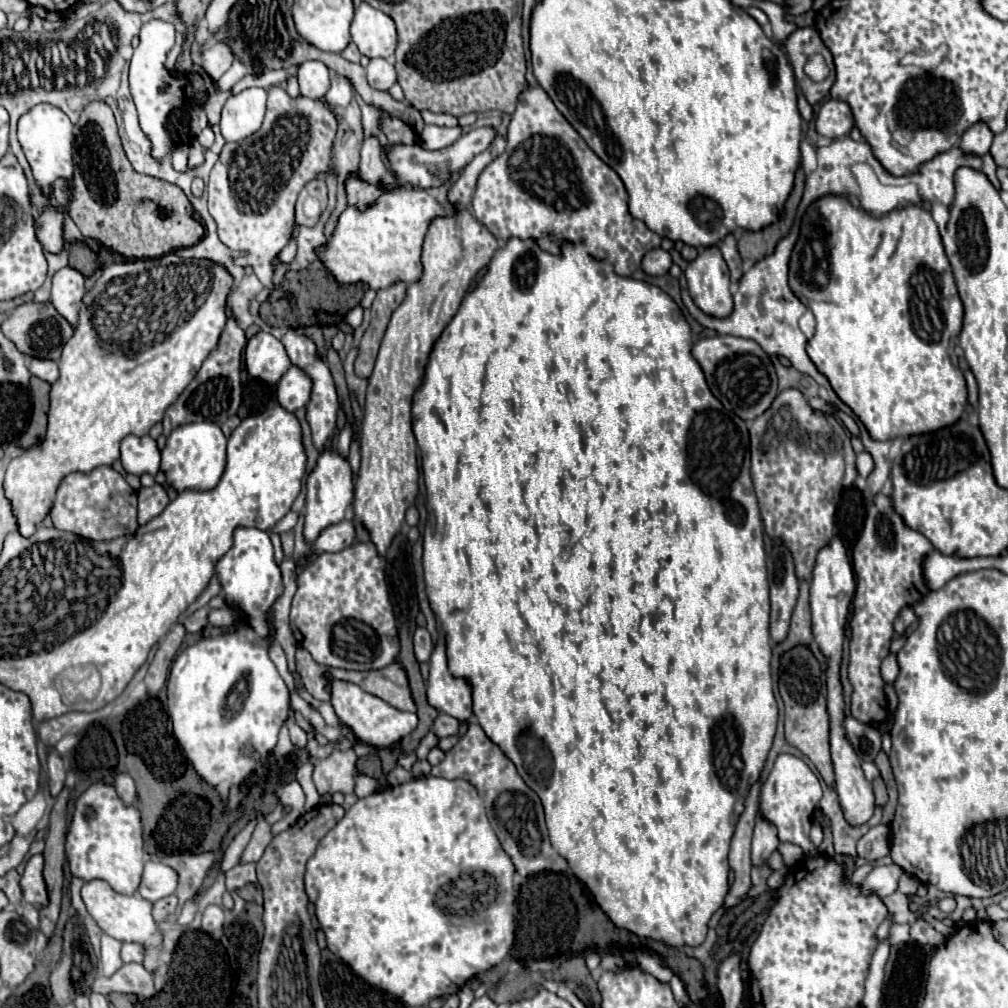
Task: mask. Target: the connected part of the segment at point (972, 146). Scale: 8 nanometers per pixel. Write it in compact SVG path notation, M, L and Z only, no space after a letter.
M976 124L972 128L966 130L966 134L962 136L960 148L962 152L974 152L974 156L984 156L990 150L994 134L988 130L986 124Z

